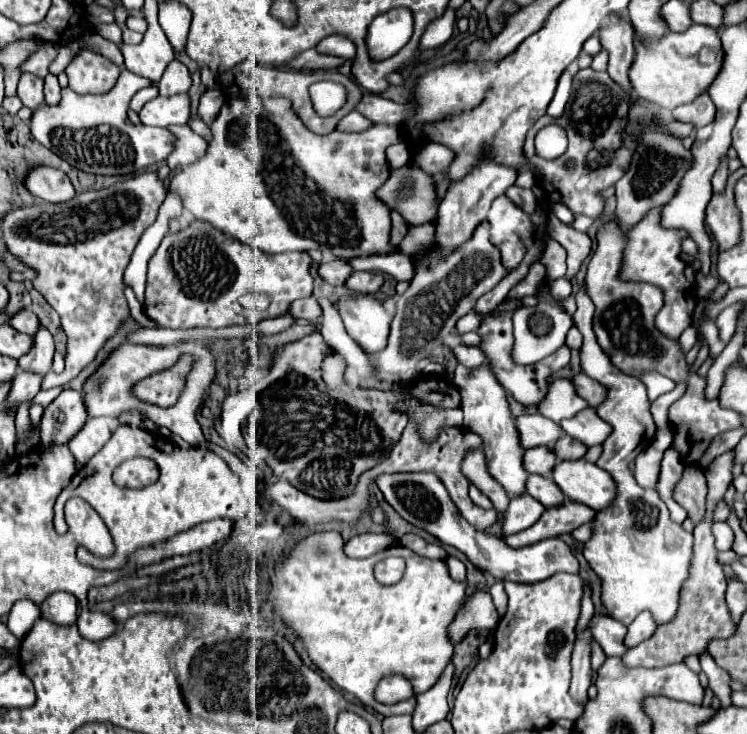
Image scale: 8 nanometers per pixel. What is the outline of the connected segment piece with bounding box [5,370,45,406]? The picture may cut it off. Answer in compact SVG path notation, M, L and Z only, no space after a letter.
M17 372L17 376L13 378L13 386L11 392L7 396L7 406L13 402L29 402L35 398L35 394L41 390L41 382L45 376L39 376L35 372Z

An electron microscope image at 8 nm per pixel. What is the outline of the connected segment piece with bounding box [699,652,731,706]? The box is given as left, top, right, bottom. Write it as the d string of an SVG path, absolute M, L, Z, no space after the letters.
M703 652L703 656L699 656L699 662L701 662L701 670L709 678L709 688L719 696L721 706L729 706L731 704L731 698L729 698L729 694L731 694L731 688L729 688L731 678L729 678L729 674L715 664L715 660L713 660L713 656L709 652Z

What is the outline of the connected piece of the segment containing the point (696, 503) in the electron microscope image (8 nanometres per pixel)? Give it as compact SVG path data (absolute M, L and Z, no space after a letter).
M687 466L673 490L673 498L687 510L687 518L697 526L703 520L707 496L707 478L699 466Z

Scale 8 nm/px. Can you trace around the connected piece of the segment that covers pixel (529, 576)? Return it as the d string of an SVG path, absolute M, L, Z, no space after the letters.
M415 472L415 474L381 474L377 476L377 486L383 492L385 500L391 502L395 512L411 522L417 528L439 538L443 544L449 544L461 550L467 560L483 574L491 574L495 580L511 580L511 582L541 582L557 572L579 574L579 562L573 556L571 548L561 538L547 538L523 548L511 548L503 538L497 538L489 532L479 532L455 508L445 486L435 474Z

